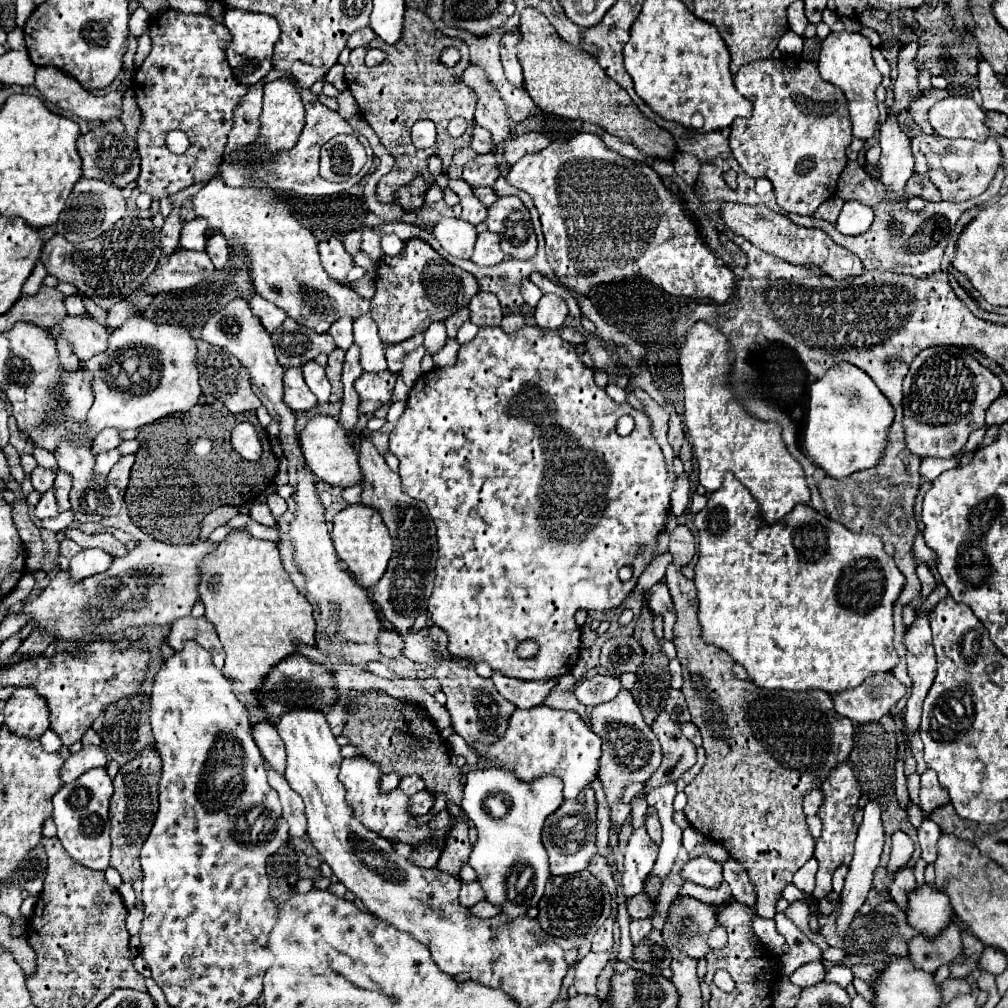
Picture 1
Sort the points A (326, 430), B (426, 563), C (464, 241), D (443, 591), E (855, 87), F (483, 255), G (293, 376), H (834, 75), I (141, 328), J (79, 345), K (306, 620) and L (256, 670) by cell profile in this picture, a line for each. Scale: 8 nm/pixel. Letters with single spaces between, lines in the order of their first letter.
A
B
C
D
E H
F
G
I
J
K L

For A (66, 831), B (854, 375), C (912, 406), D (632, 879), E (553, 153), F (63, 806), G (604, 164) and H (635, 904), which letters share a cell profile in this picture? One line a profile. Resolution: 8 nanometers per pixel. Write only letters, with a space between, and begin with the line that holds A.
A F
B
C
D
E G
H

